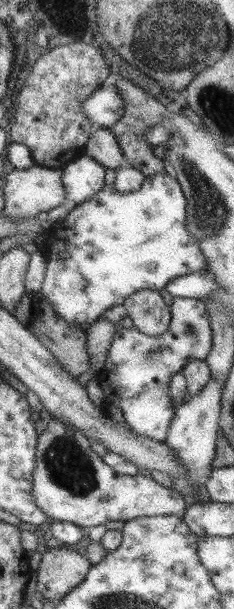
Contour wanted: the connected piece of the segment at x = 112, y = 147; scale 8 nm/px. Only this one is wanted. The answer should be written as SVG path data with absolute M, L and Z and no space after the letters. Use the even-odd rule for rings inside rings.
M100 128L89 138L85 146L85 156L93 157L106 169L117 170L125 165L125 157L110 129Z

